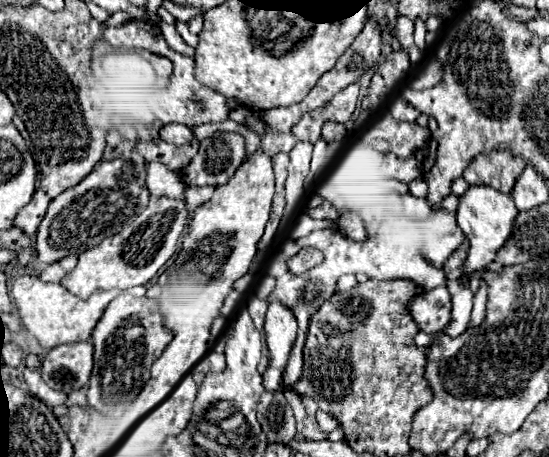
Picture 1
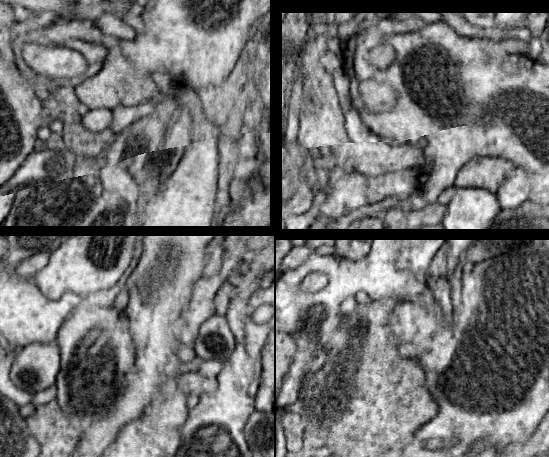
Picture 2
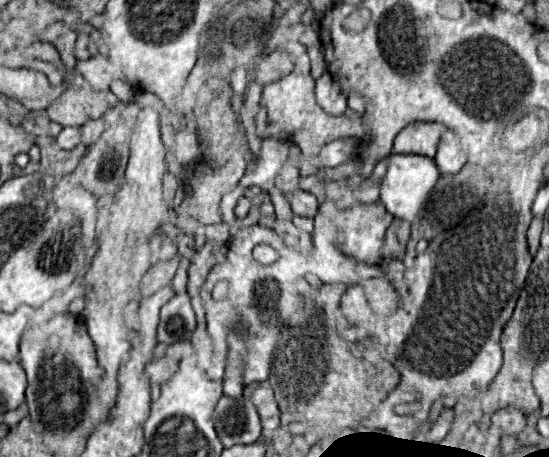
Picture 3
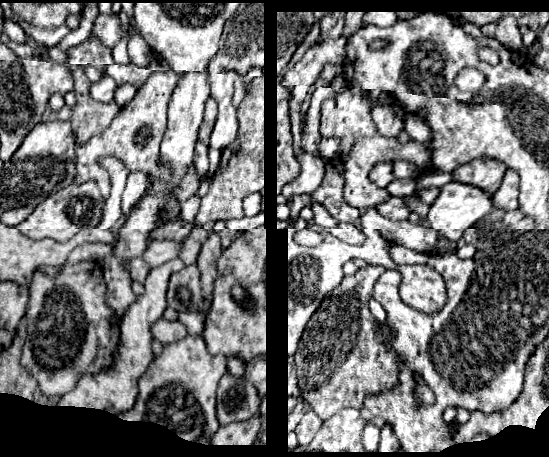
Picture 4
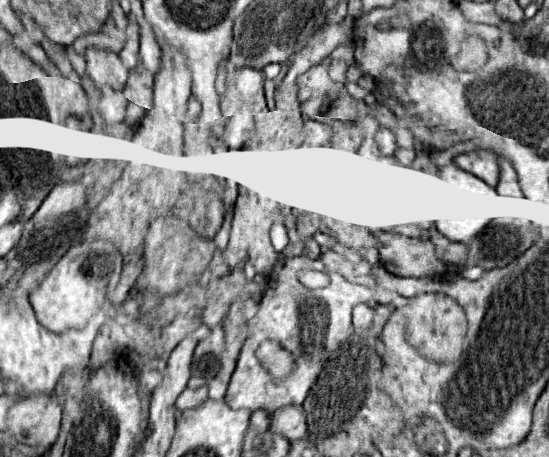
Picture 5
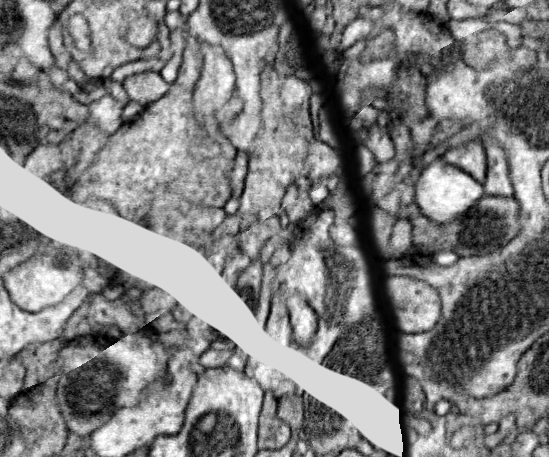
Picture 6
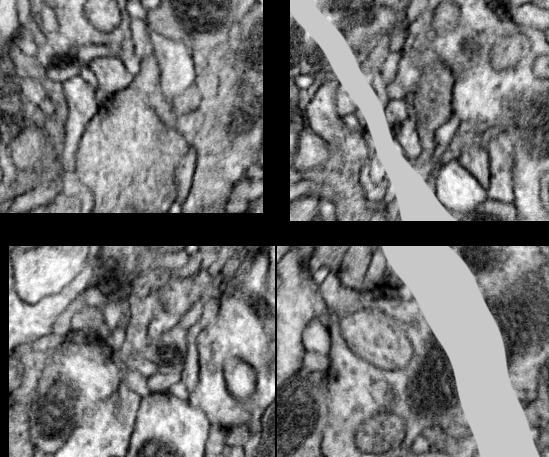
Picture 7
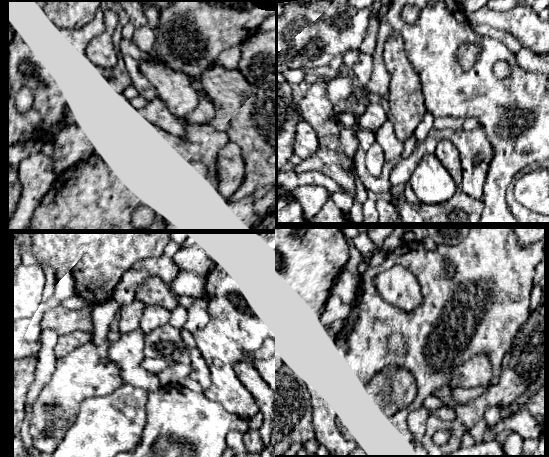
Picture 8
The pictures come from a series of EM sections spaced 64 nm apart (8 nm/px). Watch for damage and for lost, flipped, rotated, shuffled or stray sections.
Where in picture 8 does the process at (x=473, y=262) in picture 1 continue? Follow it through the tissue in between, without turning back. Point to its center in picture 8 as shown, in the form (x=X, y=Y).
(x=432, y=182)

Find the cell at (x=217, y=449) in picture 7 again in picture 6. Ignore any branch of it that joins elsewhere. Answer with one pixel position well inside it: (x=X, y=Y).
(x=270, y=407)

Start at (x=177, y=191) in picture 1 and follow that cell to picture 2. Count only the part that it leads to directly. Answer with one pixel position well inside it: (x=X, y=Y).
(x=112, y=178)

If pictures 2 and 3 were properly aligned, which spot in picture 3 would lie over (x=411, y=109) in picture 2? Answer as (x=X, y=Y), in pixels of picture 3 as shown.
(x=381, y=69)

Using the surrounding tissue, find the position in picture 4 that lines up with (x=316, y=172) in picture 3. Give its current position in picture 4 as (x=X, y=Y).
(x=362, y=189)

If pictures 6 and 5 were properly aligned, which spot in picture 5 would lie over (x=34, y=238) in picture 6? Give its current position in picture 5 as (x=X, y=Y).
(x=65, y=244)

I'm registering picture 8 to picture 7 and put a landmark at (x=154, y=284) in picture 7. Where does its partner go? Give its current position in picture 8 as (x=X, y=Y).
(x=137, y=287)

